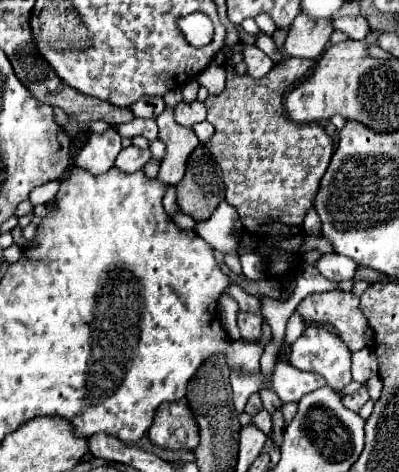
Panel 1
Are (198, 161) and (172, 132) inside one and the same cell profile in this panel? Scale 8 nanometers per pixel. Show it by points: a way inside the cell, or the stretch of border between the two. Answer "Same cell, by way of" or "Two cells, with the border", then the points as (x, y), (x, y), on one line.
Two cells, with the border (173, 186), (183, 179), (190, 153), (201, 144)

